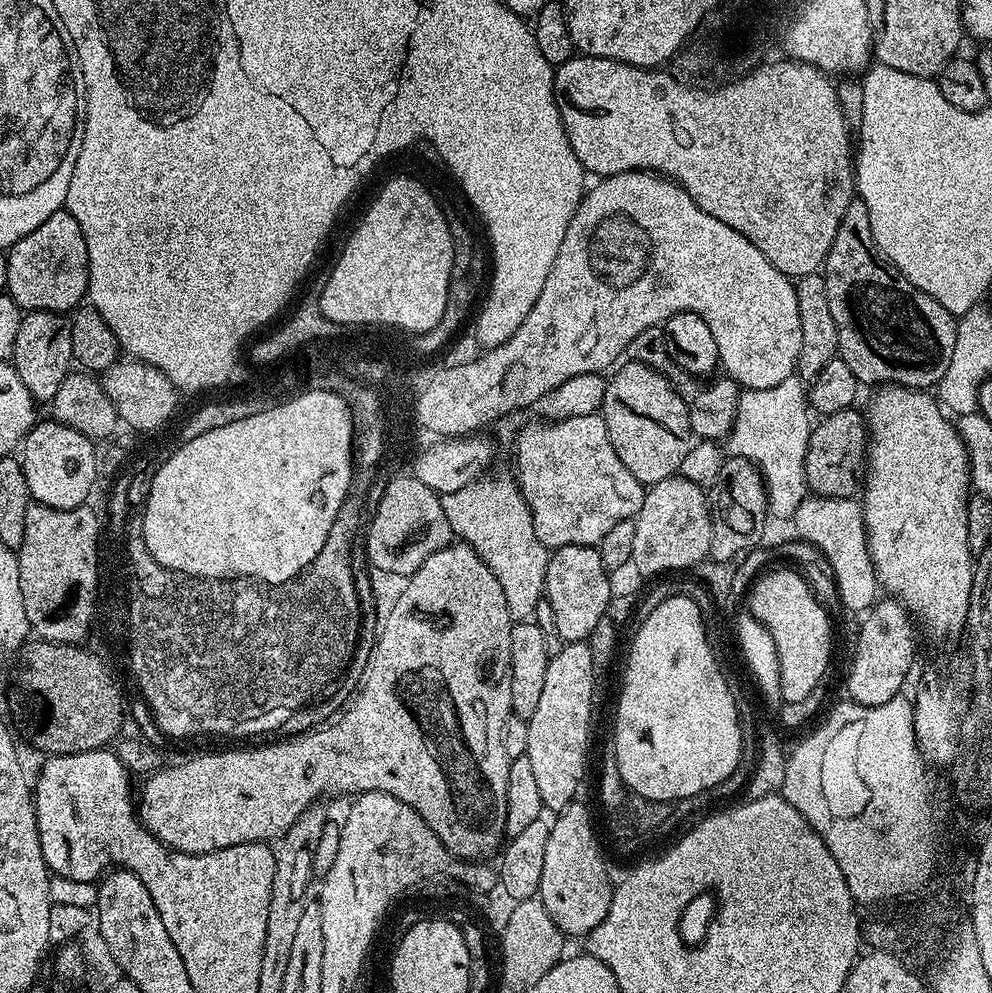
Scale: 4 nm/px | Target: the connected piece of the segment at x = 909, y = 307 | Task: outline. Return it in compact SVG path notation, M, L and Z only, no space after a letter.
M854 198L850 206L846 206L846 214L842 214L842 222L838 224L838 234L834 236L834 246L830 246L828 256L824 260L822 275L826 282L826 298L830 298L830 314L834 314L834 326L838 326L838 346L840 347L838 356L850 366L850 374L861 385L876 384L875 386L887 386L890 384L900 384L903 388L918 388L921 390L932 390L937 387L946 374L946 369L950 366L950 358L954 355L954 338L956 337L957 317L952 316L946 306L938 306L930 294L922 294L908 279L899 272L895 266L882 254L878 242L874 242L874 230L870 230L870 210L866 210L866 202L859 198Z

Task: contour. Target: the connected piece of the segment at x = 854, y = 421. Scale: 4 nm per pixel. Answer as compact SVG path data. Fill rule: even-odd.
M855 407L838 410L834 414L823 417L811 429L809 446L805 454L805 482L809 493L825 496L826 498L842 498L843 500L855 497L862 484L862 473L866 468L866 420L863 415L856 413Z

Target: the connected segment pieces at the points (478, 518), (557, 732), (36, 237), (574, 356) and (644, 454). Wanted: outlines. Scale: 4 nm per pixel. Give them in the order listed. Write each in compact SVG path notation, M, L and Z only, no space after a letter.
M511 475L508 476L492 476L489 480L477 479L475 483L468 484L460 490L444 494L442 499L453 533L463 543L470 545L480 555L482 562L490 566L490 570L494 570L494 578L498 578L502 585L502 594L506 594L506 606L513 621L524 622L535 613L540 601L545 599L544 583L550 552L534 532L532 512L520 492L520 486Z
M565 643L558 654L548 657L546 678L534 718L530 718L527 756L534 770L545 809L559 814L577 799L576 791L588 768L588 735L592 732L592 695L598 673L587 643Z
M67 210L50 214L38 230L30 230L26 238L13 244L10 249L10 271L8 273L7 295L21 310L30 312L63 312L71 313L81 307L88 294L88 251L86 238L82 234L82 226Z
M643 170L639 172L624 172L621 176L606 176L595 181L596 185L589 187L585 191L580 204L574 210L574 218L570 218L570 226L566 226L566 234L562 238L562 246L558 246L558 258L554 258L554 266L550 266L550 274L546 274L546 286L542 286L542 294L538 294L538 302L526 314L522 326L514 332L506 342L499 344L497 348L485 351L484 356L469 358L465 368L456 368L455 371L444 370L444 376L435 376L436 380L432 388L428 387L424 391L424 397L420 401L419 416L424 424L429 428L436 429L436 436L440 438L471 437L479 433L479 428L484 428L487 424L492 424L495 420L500 420L503 416L508 416L511 412L516 412L519 408L528 408L532 403L543 401L548 393L554 391L562 382L566 382L575 376L581 376L587 372L604 374L609 371L627 353L630 342L634 342L637 334L642 334L642 330L663 325L674 314L679 312L693 312L710 326L710 334L714 334L714 343L718 345L720 355L719 367L725 368L727 375L740 385L741 389L755 389L777 386L786 377L796 372L798 354L802 350L802 318L798 308L798 294L796 285L789 277L782 275L738 230L726 226L726 222L718 222L718 218L710 218L699 208L686 194L686 190L679 184L661 178L656 174L649 174Z
M621 363L611 376L604 390L602 415L618 458L645 486L675 475L694 440L688 408L679 391L644 364Z

